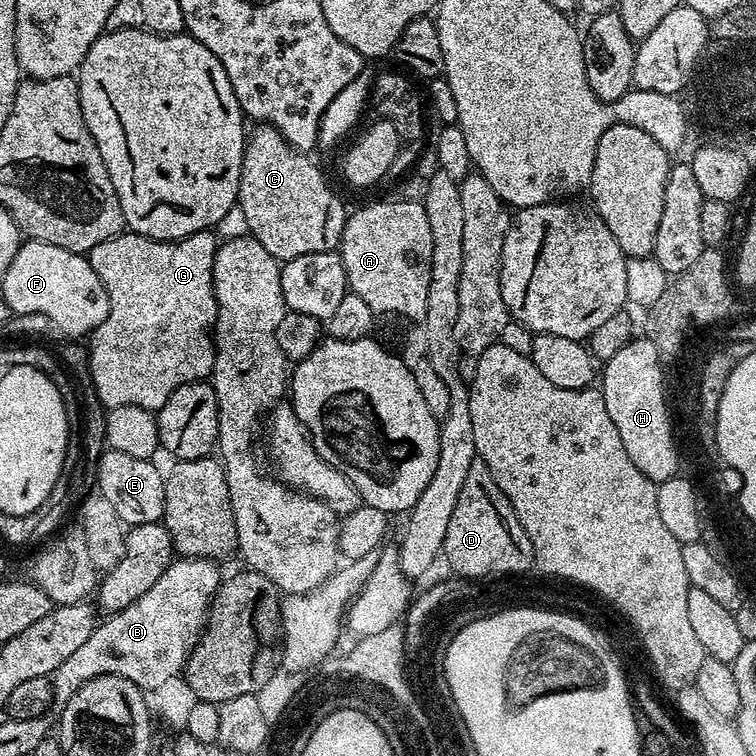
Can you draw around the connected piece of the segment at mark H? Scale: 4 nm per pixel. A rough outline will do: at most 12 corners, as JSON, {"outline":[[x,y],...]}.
{"outline":[[656,352],[603,361],[602,391],[630,462],[669,480],[672,440]]}

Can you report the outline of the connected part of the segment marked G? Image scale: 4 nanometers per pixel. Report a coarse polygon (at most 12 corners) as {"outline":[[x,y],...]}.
{"outline":[[215,231],[87,252],[105,409],[212,375]]}

